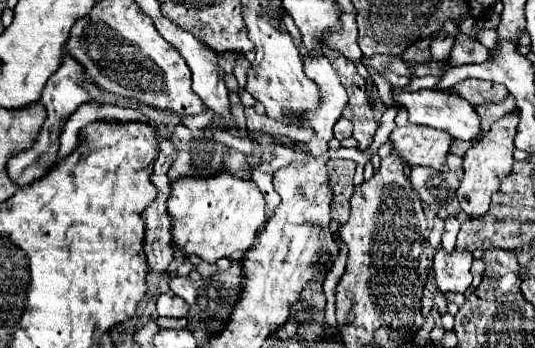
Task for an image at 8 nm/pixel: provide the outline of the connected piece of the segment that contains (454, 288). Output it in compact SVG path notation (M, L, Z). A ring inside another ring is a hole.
M440 250L434 256L434 264L432 264L434 286L442 294L464 292L472 282L470 264L472 264L472 254L458 252L458 250L454 250L452 254L446 254L444 250Z

